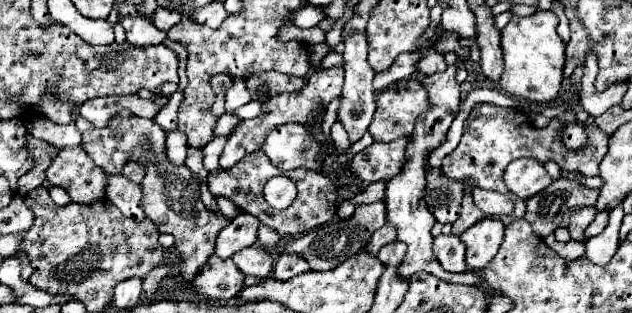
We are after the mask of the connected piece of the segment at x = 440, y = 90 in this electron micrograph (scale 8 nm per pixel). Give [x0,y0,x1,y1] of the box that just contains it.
[385,66,483,286]

